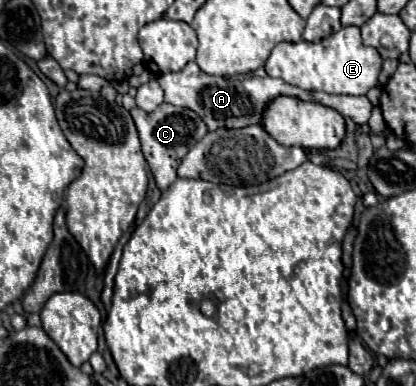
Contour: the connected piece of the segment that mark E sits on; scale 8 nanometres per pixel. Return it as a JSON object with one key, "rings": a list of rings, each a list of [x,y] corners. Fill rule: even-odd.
{"rings":[[[345,26],[339,32],[323,38],[321,42],[281,42],[277,44],[267,62],[265,72],[271,78],[281,78],[291,86],[299,86],[307,92],[327,92],[327,94],[367,94],[377,86],[377,76],[381,72],[381,56],[371,46],[361,42],[357,26]]]}

